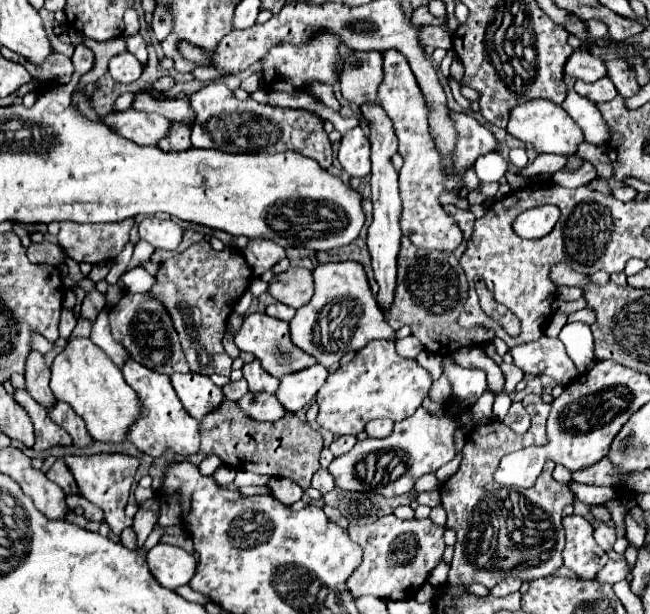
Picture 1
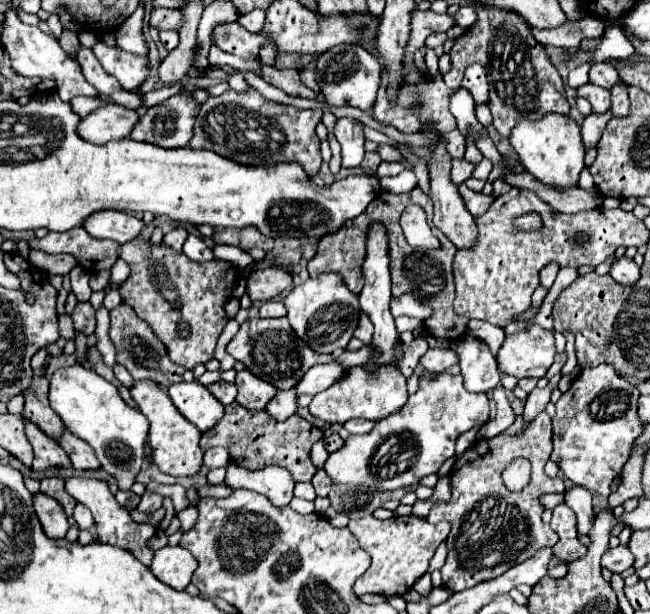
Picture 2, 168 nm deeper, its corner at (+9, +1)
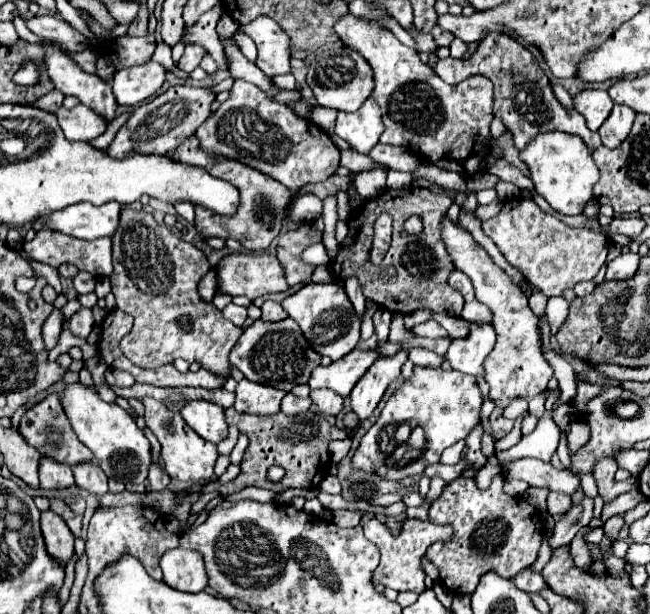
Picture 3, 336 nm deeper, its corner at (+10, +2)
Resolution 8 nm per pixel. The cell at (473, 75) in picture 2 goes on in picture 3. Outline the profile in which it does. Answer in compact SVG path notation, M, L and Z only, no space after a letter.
M353 14L339 20L335 32L341 40L349 40L349 46L361 52L373 68L373 96L383 110L385 124L381 144L405 146L425 162L441 170L453 170L463 178L471 178L483 168L483 160L489 156L489 124L493 120L493 84L489 84L489 80L473 76L461 84L449 86L419 60L413 48L403 46L389 30L377 32L377 28L365 28Z

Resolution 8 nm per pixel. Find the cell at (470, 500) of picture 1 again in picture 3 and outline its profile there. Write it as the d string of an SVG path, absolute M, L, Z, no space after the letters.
M501 474L493 478L489 490L479 490L473 478L457 478L453 484L445 486L443 494L429 510L431 522L449 524L453 528L453 536L447 544L433 544L427 550L429 560L433 560L441 572L441 582L453 594L475 592L479 578L489 570L515 578L521 568L537 560L543 522L531 504L527 504L523 498L507 496L501 488Z

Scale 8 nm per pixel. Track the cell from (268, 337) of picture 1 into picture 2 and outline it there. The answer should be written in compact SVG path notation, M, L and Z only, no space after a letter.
M286 317L280 319L248 319L240 325L240 331L234 335L234 339L228 343L228 353L242 361L248 371L252 371L254 375L258 375L260 379L272 383L276 389L292 389L298 379L312 367L318 363L340 363L340 365L362 365L362 361L366 363L370 359L370 347L362 347L358 351L344 351L340 359L336 359L334 355L320 355L314 353L308 345L304 345L304 341L298 341L296 333L290 329L290 323Z

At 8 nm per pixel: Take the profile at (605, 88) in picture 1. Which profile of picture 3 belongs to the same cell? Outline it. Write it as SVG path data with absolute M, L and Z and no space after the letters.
M583 90L573 98L573 108L585 118L591 132L597 132L605 118L611 114L613 100L605 90Z

